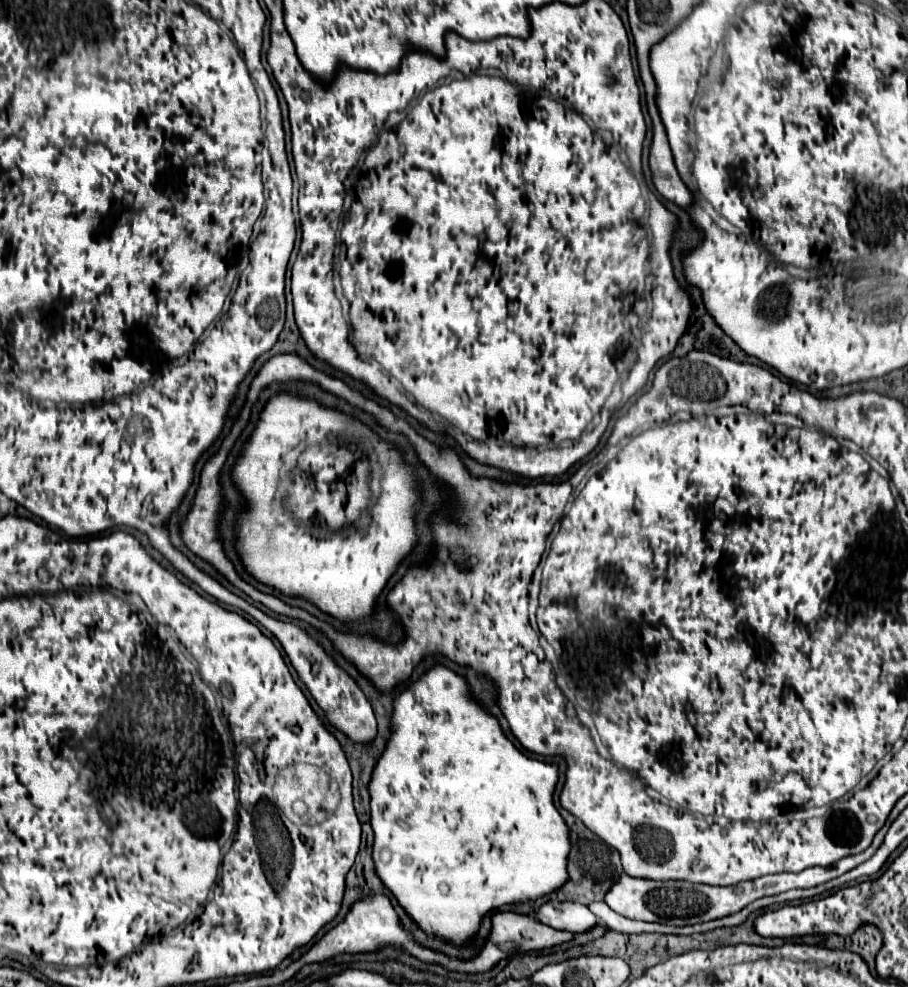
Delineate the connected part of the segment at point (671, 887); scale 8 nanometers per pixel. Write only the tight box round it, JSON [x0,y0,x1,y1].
[604,870,808,926]

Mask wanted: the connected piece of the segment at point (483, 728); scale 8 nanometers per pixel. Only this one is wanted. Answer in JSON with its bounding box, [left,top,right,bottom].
[368,664,570,946]

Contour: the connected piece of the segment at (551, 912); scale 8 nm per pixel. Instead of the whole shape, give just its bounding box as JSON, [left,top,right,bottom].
[538,902,598,934]

